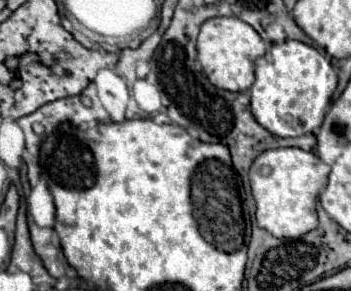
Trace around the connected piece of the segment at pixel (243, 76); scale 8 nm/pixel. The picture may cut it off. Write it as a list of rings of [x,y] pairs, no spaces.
[[[214,17],[208,19],[198,35],[198,61],[208,81],[226,91],[246,91],[254,83],[254,61],[264,55],[266,45],[262,37],[238,17]]]

